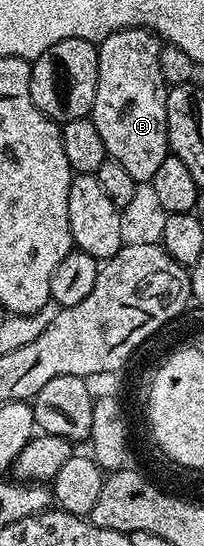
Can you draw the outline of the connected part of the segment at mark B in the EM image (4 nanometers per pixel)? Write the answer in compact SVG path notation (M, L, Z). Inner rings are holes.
M120 29L99 42L98 48L98 91L90 114L92 122L98 127L98 135L102 135L102 143L106 143L109 158L122 163L137 183L151 182L162 159L170 156L166 127L166 99L170 86L160 66L162 42L151 29Z

